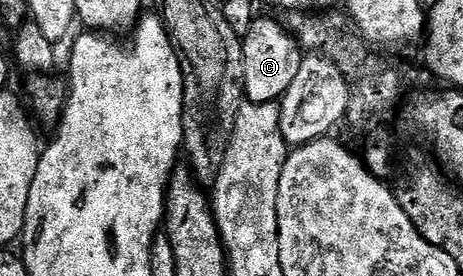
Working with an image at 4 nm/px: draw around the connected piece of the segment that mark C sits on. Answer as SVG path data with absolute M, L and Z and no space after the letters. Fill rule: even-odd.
M258 16L242 39L242 89L249 101L278 102L288 92L288 88L292 88L296 72L300 72L304 50L297 37L287 27L286 30Z

